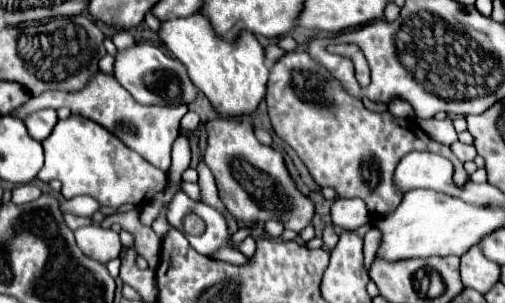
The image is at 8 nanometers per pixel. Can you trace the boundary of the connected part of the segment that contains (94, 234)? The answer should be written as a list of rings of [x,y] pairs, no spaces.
[[[99,225],[81,227],[79,231],[75,231],[75,241],[87,257],[91,257],[99,263],[107,263],[107,261],[115,259],[121,251],[119,235],[111,229],[99,227]]]

